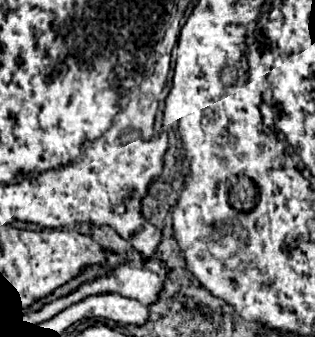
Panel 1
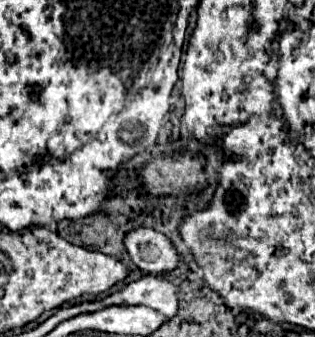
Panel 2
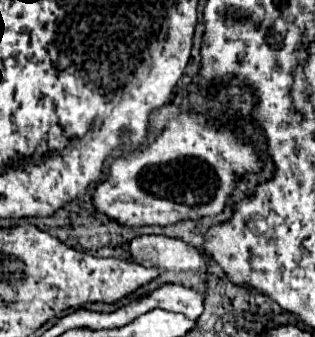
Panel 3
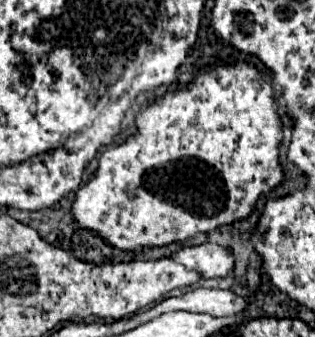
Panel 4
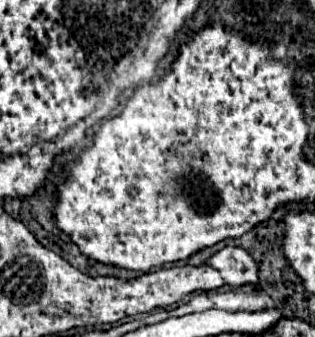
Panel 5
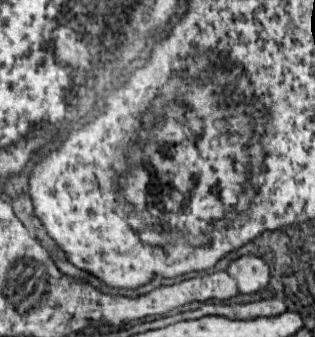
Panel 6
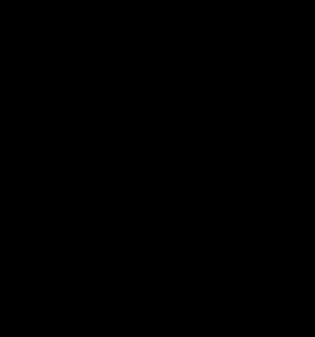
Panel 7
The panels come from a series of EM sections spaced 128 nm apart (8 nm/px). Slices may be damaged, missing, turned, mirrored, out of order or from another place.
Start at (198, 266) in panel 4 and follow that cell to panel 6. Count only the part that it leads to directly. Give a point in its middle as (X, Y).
(251, 274)

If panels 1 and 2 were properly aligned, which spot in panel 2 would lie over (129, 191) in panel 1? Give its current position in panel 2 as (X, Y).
(121, 197)

